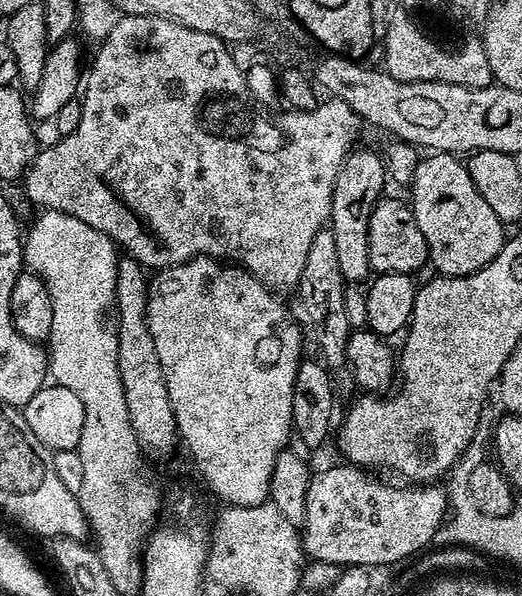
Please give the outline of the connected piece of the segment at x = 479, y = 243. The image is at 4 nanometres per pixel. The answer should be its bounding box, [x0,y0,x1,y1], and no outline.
[410,153,506,276]

